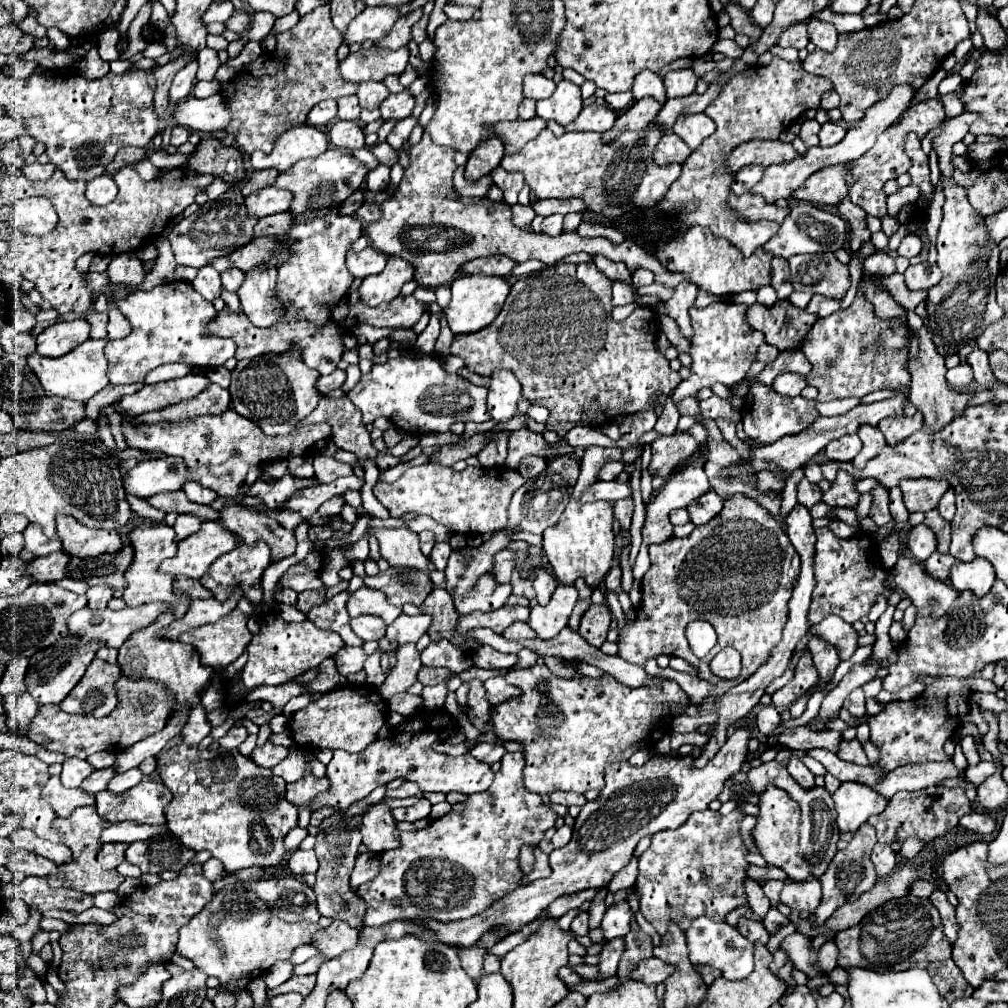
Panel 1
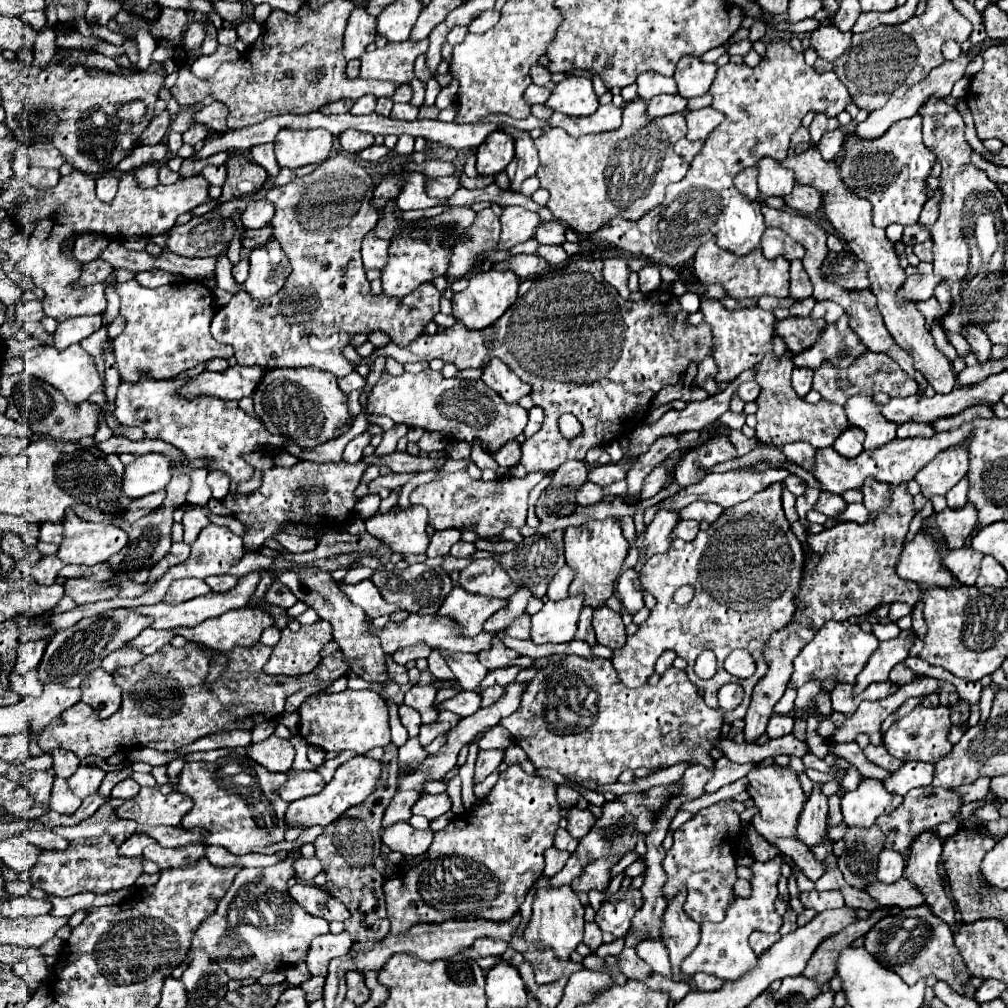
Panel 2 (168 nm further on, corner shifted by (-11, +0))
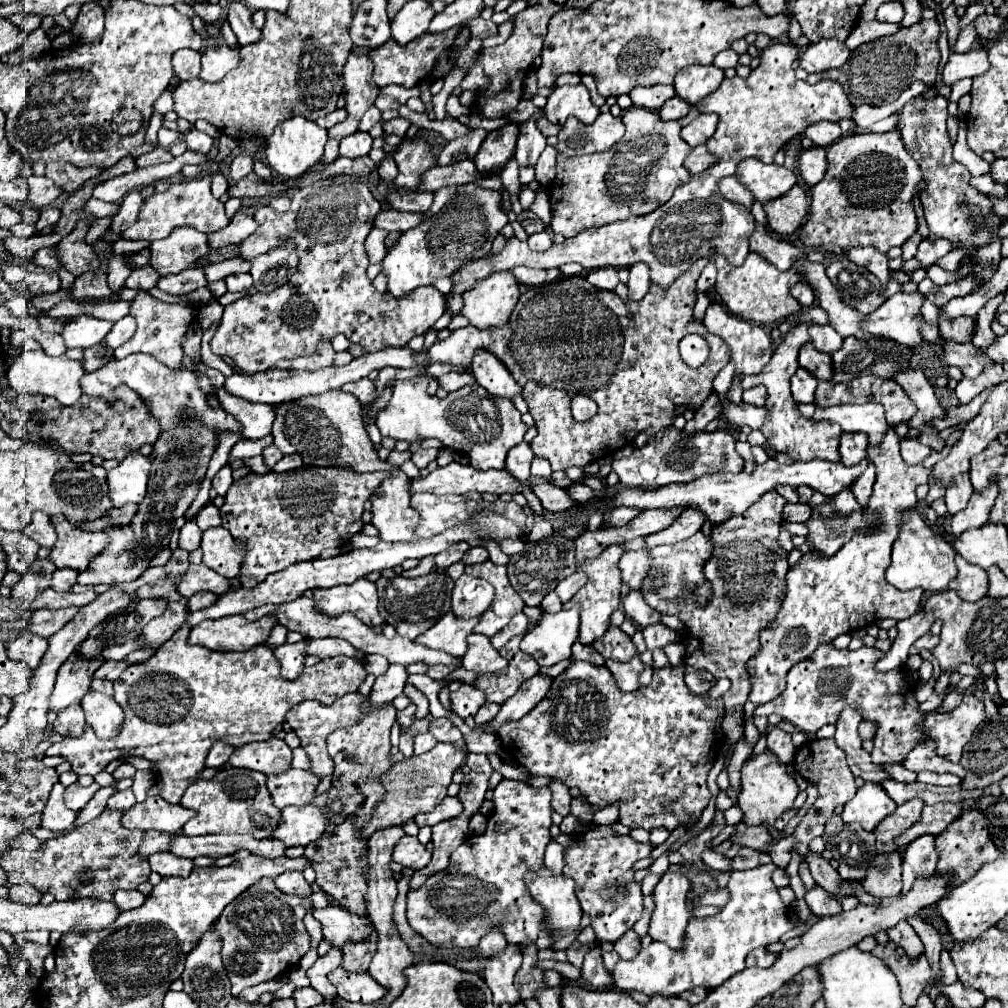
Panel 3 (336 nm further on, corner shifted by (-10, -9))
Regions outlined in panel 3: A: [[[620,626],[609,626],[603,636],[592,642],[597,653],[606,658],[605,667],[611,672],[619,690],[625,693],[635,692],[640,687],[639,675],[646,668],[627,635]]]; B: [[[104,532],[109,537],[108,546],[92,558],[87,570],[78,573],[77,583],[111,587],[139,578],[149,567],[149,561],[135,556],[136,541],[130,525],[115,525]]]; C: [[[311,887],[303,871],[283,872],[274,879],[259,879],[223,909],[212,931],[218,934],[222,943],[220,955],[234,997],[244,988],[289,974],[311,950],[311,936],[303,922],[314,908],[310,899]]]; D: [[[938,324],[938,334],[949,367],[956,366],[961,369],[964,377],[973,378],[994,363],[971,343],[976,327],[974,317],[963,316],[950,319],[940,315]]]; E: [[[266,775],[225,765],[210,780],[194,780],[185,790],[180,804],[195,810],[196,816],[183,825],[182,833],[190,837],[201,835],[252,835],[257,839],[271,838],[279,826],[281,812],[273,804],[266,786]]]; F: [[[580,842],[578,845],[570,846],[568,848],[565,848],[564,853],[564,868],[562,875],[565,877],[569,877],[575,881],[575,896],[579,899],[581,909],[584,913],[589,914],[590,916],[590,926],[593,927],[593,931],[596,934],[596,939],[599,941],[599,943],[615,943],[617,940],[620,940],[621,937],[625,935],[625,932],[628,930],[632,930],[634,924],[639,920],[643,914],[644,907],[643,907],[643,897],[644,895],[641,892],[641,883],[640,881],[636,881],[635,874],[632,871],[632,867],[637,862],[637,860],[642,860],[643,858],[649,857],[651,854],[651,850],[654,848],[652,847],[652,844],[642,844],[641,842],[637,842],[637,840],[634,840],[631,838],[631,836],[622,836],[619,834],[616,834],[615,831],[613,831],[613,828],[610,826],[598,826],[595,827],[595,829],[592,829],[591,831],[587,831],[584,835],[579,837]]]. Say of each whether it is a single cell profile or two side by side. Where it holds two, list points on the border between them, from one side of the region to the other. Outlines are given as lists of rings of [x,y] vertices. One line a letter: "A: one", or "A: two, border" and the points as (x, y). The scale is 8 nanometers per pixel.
A: two, border (638, 653), (624, 662), (618, 662), (610, 658), (606, 659)
B: one
C: two, border (274, 879), (274, 884), (284, 893), (309, 897)
D: two, border (941, 340), (951, 340), (958, 343), (970, 342)
E: one
F: one

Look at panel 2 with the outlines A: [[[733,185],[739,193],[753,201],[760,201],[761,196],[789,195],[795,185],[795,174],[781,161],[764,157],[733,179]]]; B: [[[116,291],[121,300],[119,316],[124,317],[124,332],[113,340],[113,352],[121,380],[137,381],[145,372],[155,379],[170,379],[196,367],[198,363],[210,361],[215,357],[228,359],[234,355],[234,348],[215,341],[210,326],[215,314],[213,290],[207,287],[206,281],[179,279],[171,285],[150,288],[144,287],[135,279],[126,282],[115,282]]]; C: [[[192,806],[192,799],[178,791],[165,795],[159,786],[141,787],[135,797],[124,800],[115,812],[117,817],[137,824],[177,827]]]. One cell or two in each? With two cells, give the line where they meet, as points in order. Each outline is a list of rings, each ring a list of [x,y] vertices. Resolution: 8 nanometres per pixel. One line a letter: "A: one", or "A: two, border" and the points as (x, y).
A: two, border (756, 166), (756, 184), (760, 194)
B: one
C: one

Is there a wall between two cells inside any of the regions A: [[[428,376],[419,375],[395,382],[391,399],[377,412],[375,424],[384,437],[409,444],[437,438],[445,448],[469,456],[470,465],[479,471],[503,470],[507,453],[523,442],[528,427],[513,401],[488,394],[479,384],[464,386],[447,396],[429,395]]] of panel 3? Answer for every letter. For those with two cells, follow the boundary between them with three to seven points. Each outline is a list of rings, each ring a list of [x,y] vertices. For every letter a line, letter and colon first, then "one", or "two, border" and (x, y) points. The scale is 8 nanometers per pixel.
A: one

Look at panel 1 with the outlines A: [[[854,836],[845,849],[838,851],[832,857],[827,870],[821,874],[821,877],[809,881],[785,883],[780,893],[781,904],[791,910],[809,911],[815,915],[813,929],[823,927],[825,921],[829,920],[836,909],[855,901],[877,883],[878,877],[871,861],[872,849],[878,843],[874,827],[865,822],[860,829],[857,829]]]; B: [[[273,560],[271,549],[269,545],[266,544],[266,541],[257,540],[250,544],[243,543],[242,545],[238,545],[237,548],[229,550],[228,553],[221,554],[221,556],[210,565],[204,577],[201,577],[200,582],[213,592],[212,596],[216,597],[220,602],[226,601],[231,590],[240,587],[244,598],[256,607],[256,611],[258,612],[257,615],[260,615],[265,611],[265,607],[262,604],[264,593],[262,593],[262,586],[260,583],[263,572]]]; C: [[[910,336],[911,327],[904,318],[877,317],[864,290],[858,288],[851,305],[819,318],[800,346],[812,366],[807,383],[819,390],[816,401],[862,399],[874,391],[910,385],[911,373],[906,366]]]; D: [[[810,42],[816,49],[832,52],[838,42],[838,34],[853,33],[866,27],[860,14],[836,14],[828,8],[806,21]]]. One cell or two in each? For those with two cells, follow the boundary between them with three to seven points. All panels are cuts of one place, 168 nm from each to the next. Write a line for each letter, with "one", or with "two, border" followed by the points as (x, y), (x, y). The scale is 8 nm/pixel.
A: two, border (818, 878), (821, 887), (821, 898), (820, 903), (813, 912)
B: one
C: one
D: two, border (813, 18), (816, 17), (830, 22), (838, 33)

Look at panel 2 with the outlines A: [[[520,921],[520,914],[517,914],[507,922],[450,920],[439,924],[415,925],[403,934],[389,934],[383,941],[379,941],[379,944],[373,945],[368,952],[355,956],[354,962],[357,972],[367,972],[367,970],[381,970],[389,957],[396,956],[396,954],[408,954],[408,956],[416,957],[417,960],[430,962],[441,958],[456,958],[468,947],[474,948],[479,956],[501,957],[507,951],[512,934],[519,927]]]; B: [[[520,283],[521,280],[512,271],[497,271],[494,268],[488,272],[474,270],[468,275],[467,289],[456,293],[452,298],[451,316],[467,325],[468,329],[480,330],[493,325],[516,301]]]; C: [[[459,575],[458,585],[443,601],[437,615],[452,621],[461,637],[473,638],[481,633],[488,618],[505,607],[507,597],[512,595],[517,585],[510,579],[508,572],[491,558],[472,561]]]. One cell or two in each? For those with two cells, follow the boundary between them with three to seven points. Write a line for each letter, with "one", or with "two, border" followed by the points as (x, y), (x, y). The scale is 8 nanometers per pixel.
A: two, border (508, 942), (495, 937), (480, 936), (473, 941), (471, 946)
B: one
C: two, border (458, 585), (466, 591), (474, 592), (477, 595), (494, 596), (506, 600)

